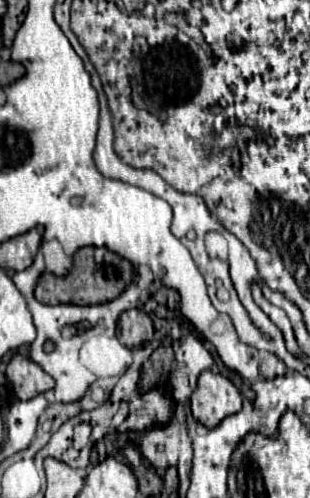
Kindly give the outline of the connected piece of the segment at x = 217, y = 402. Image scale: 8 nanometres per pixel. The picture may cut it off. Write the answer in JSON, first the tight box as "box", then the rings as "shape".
{"box":[190,371,242,427],"shape":[[[204,371],[190,397],[194,419],[206,427],[216,427],[224,417],[242,409],[242,395],[226,377]]]}

